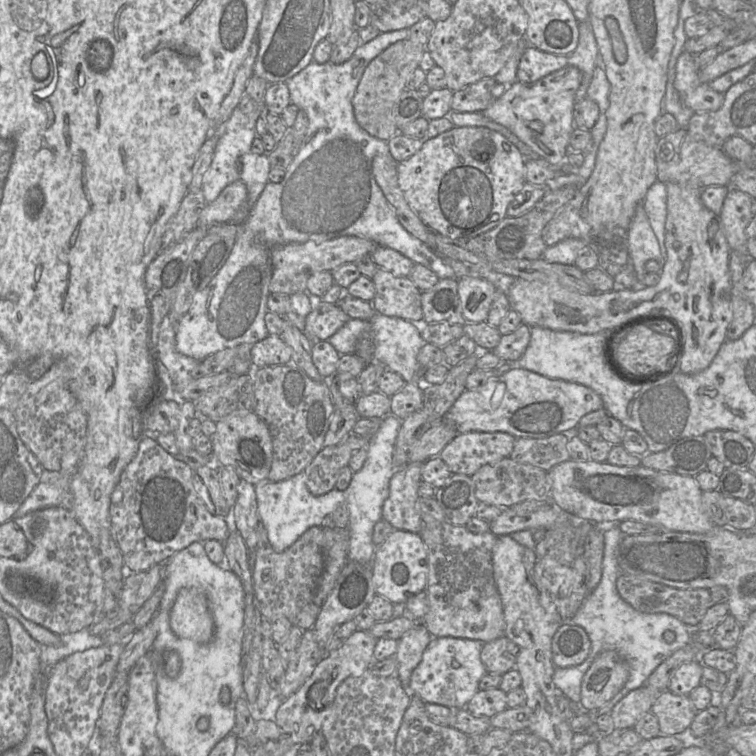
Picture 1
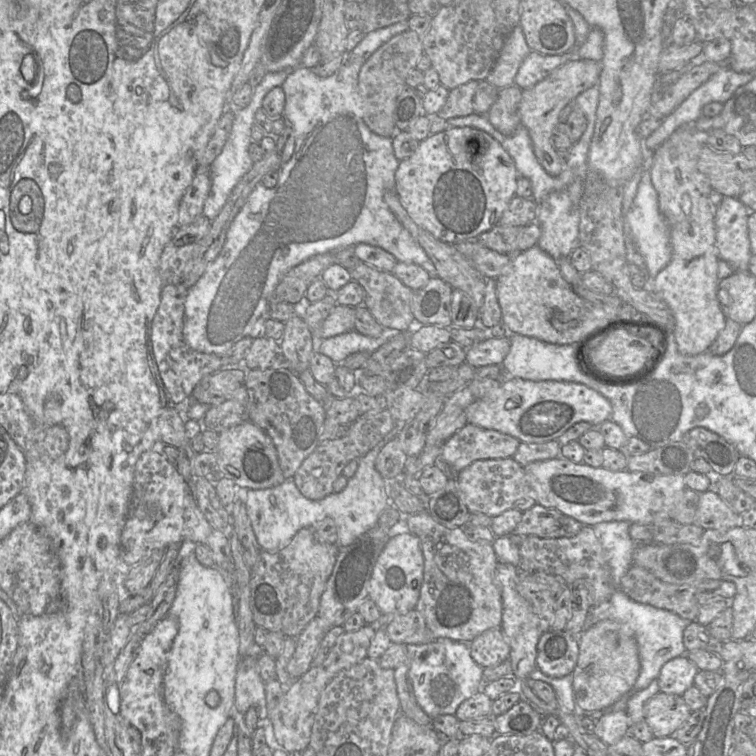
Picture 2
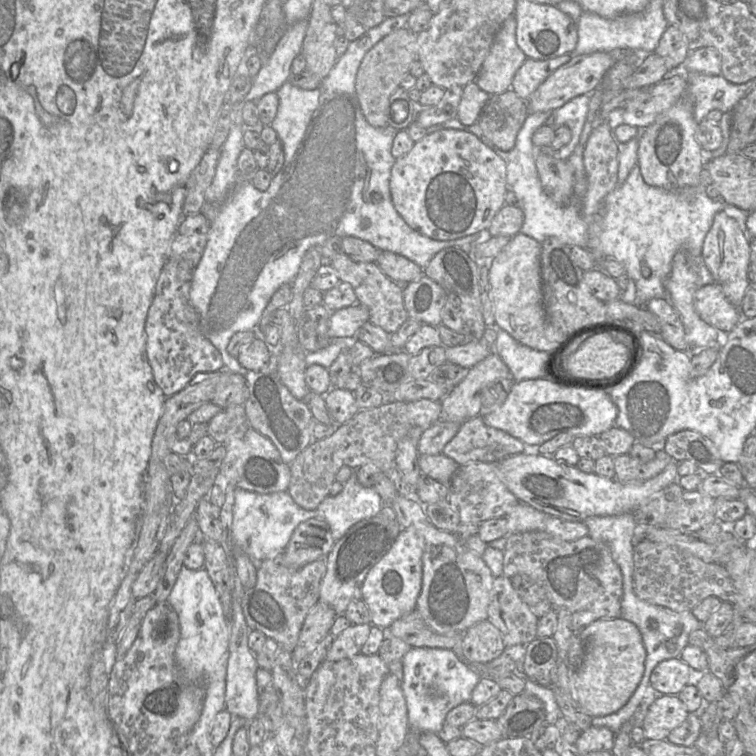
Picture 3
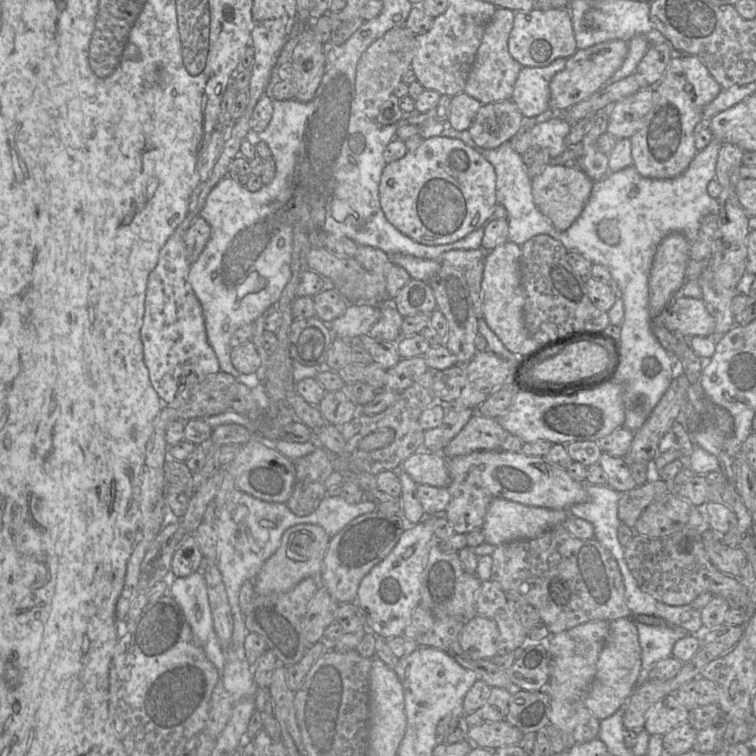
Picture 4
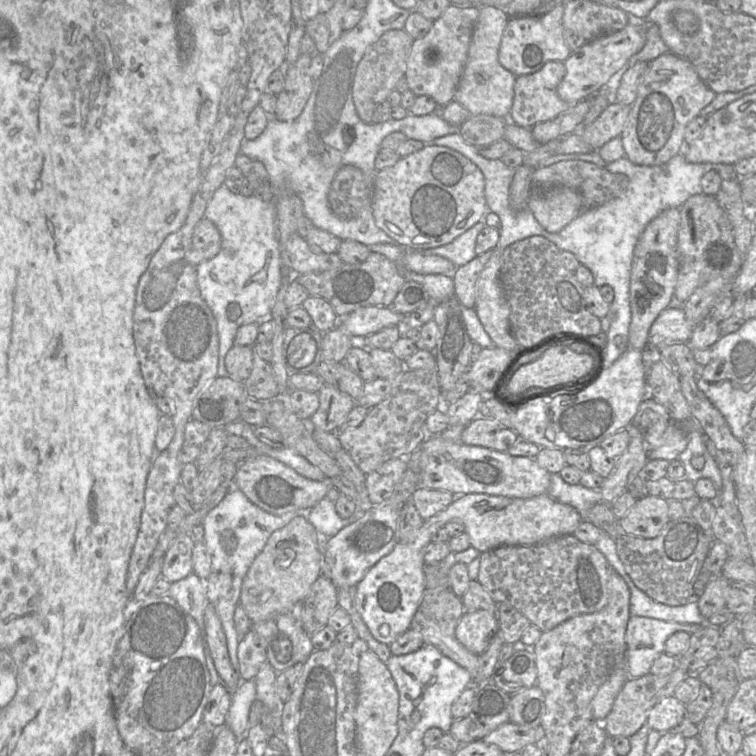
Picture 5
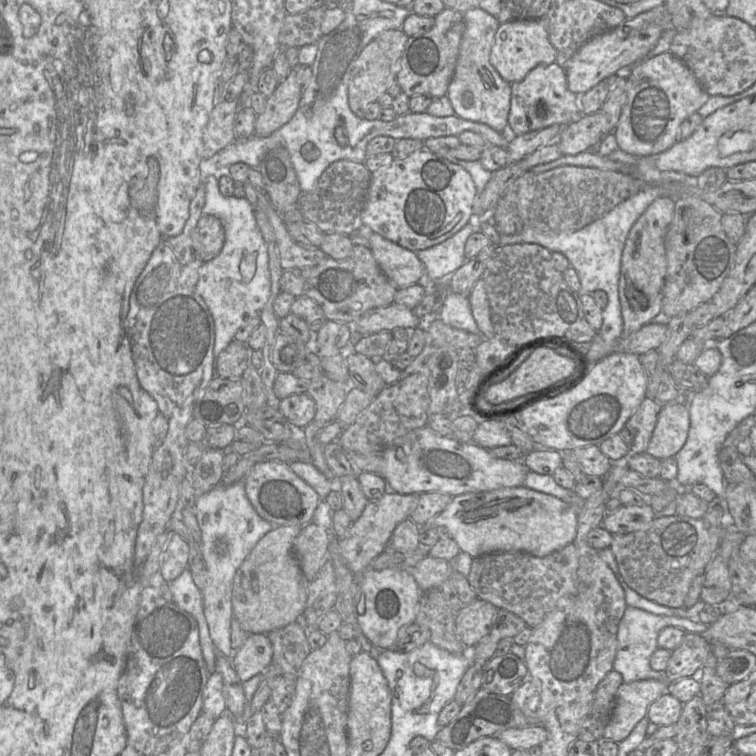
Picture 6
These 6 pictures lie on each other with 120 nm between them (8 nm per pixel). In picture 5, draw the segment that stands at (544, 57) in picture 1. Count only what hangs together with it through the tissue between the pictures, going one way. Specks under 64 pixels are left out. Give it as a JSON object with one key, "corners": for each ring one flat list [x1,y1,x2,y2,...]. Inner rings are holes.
{"corners":[[553,60,547,62,535,73,517,76,514,84,513,104,508,117,509,121,521,127,531,128,565,112,571,105,561,99,557,93,557,86,564,75,564,62]]}

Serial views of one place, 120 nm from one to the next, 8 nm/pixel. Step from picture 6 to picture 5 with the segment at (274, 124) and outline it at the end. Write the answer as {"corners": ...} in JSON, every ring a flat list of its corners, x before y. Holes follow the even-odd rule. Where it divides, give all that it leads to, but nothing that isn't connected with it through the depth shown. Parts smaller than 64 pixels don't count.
{"corners":[[300,54,298,59,290,66,287,66,283,90,277,94,276,109,274,117,281,121,293,121,303,111,313,89,314,80,311,77,312,56]]}

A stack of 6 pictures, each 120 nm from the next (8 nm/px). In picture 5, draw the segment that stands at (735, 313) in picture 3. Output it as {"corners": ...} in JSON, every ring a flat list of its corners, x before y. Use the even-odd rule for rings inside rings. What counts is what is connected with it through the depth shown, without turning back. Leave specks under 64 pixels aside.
{"corners":[[668,307,663,310,649,329,649,348,660,347,673,343,688,343,694,326,686,319,681,307]]}

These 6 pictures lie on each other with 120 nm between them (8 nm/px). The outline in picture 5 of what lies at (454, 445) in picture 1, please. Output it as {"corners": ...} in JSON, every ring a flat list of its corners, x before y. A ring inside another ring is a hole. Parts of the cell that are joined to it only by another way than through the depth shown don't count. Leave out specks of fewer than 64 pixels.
{"corners":[[473,419,463,430,460,442,507,452,520,440,518,434,492,419]]}

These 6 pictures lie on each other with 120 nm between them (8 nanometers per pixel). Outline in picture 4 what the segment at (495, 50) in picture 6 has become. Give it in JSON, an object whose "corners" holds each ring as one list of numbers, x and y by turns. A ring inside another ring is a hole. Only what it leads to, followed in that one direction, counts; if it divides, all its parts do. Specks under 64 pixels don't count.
{"corners":[[534,8,529,12,515,12,508,50,523,67,545,67,558,58,571,57,577,49,569,8]]}

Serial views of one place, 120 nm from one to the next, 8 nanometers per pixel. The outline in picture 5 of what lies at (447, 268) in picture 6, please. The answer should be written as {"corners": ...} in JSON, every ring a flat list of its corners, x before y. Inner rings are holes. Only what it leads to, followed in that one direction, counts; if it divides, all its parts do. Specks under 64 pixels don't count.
{"corners":[[482,219,452,242,422,252,429,255,442,256,451,261,456,267,463,266,476,257,476,239,485,226,487,225]]}

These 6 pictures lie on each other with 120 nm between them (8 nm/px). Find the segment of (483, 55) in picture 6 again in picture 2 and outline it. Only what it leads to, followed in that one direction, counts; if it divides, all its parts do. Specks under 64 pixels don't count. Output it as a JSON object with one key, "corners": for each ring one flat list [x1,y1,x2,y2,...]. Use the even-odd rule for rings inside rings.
{"corners":[[516,26,506,39,496,63,485,80,497,89,513,85,520,65,531,51,521,26]]}

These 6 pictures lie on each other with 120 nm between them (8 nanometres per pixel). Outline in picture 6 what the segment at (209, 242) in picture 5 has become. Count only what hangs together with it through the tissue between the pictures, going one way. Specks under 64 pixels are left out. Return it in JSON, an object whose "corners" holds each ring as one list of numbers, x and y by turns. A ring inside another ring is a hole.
{"corners":[[202,215,197,223,200,242,200,256,203,262,215,258,225,242,225,229,222,221,214,215]]}

